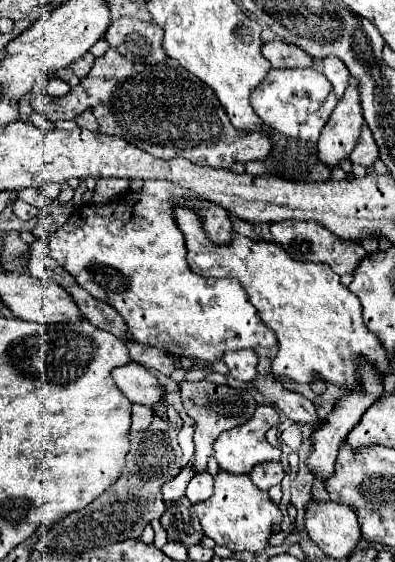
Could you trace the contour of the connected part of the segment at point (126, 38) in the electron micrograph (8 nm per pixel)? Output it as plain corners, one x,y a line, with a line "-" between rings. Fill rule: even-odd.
117,18
103,34
103,40
107,40
111,48
131,62
157,64
167,58
161,46
163,30
155,22
145,22
139,18

